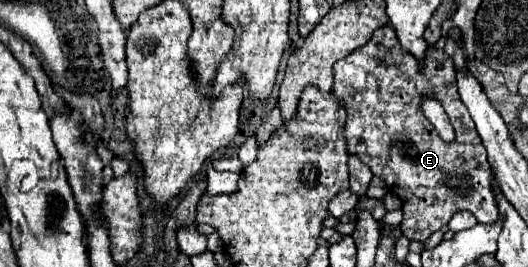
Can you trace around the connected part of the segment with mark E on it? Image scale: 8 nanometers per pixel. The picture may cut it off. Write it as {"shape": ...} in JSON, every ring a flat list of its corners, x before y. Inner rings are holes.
{"shape":[[390,26,378,28,366,46,334,64,332,94,342,100,348,112,344,128,348,152,370,166,372,174,380,176,388,190,402,200,404,220,400,228,406,238,418,242,428,240,458,210,472,212,482,224,498,218,498,202,490,194,492,170,486,160,486,150,470,112,458,96,454,62,446,52,428,46,422,68,410,52,402,50],[434,86,446,86,446,106,450,108,450,124,456,132,452,142,422,138,420,104,422,96,436,98]]}

